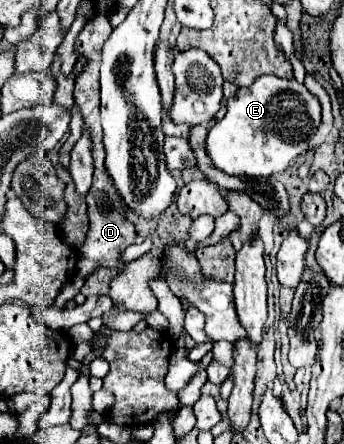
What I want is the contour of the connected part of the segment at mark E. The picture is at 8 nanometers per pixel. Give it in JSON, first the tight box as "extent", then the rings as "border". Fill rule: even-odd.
{"extent":[206,76,320,176],"border":[[[260,76],[248,88],[238,88],[236,96],[232,96],[226,104],[226,116],[218,120],[206,138],[206,154],[218,170],[224,170],[230,176],[272,176],[276,172],[284,172],[296,158],[300,158],[306,150],[306,138],[310,140],[316,134],[320,124],[320,102],[312,96],[304,84],[296,80],[284,80],[276,76]]]}

